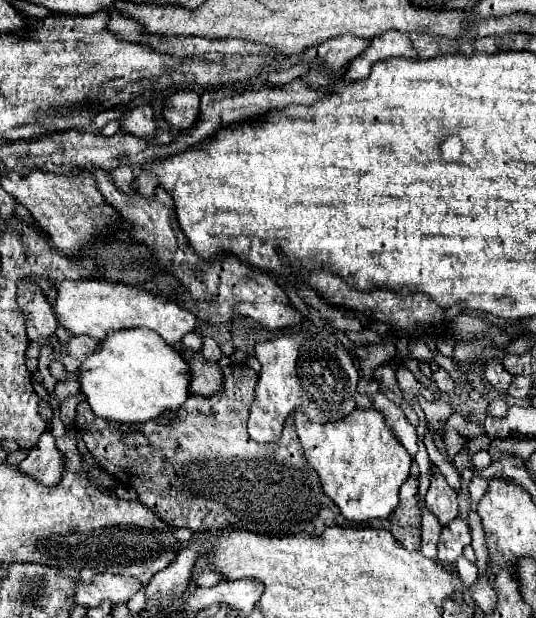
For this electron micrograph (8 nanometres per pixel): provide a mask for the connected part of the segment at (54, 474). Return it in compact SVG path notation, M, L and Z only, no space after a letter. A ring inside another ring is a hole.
M48 429L40 437L36 447L30 449L28 457L18 465L18 469L50 487L60 483L64 469L64 453L56 447L56 441Z

